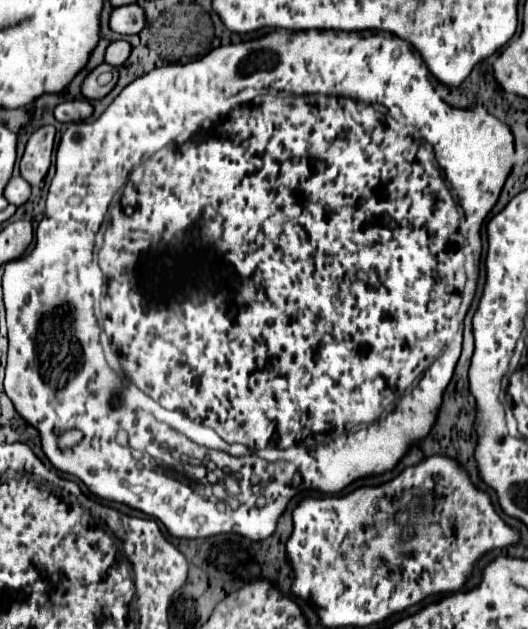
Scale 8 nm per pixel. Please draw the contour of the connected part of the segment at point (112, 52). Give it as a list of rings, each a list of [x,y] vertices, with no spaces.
[[[115,41],[107,47],[107,53],[105,53],[105,63],[109,65],[123,65],[127,61],[127,57],[131,55],[131,45],[127,41]]]

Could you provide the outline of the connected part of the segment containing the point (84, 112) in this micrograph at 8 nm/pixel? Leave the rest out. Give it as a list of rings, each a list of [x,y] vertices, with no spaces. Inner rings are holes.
[[[77,99],[77,101],[65,101],[55,107],[55,119],[61,123],[71,123],[71,121],[85,121],[93,115],[93,105],[87,99]]]

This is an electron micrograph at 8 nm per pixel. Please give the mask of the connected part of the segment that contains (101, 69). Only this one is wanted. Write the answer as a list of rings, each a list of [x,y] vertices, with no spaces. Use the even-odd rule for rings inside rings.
[[[99,65],[97,69],[93,69],[89,75],[87,75],[87,79],[83,81],[83,95],[87,97],[87,99],[103,99],[115,85],[117,85],[117,79],[119,79],[119,73],[117,73],[117,69],[113,69],[113,67],[109,67],[109,65]],[[105,73],[109,73],[113,79],[109,81],[109,83],[99,83],[99,77],[101,75],[105,75]]]

